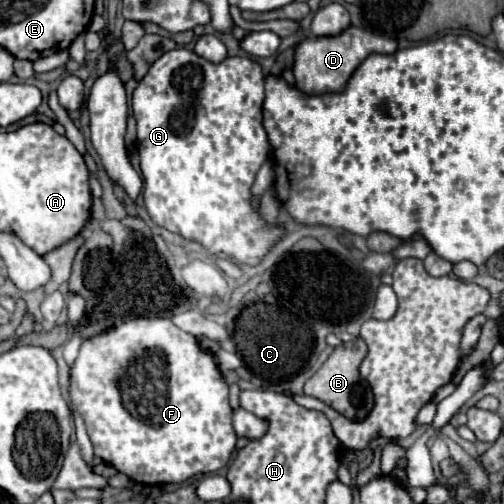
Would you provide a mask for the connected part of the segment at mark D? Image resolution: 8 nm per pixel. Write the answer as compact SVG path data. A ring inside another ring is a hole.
M347 27L343 33L329 37L307 37L295 47L295 63L293 63L295 83L305 93L343 91L351 73L369 53L393 53L395 49L397 49L395 39L387 39L359 27Z

